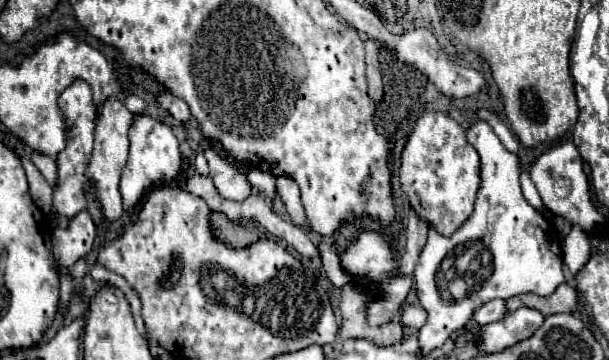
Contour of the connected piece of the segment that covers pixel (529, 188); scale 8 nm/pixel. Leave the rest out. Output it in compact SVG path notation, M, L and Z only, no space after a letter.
M522 172L522 176L520 176L520 186L522 186L522 194L524 194L526 202L530 202L530 206L534 206L536 210L544 210L544 204L542 204L542 200L540 200L540 194L538 194L534 182L530 180L530 174L528 174L528 172Z

